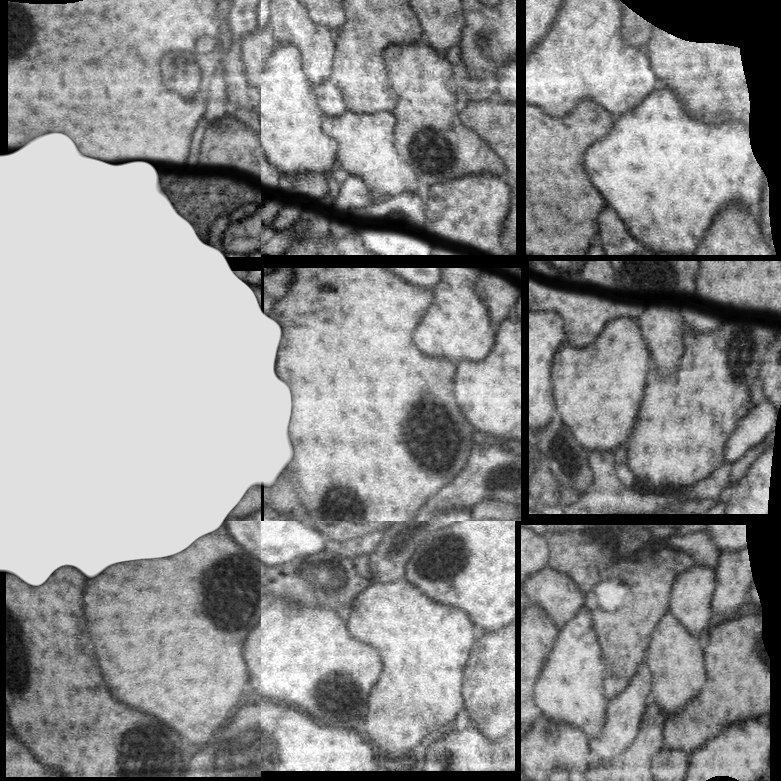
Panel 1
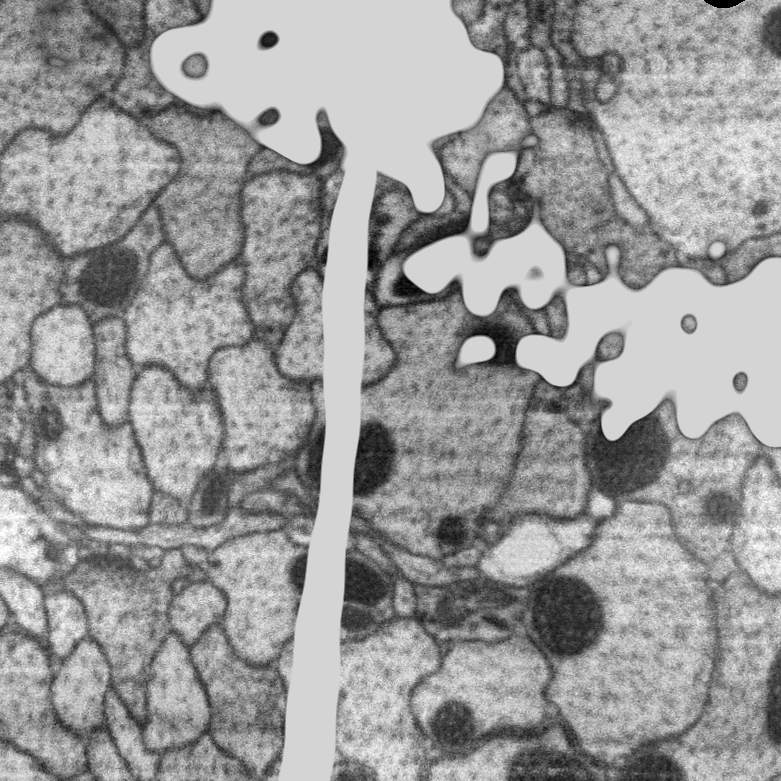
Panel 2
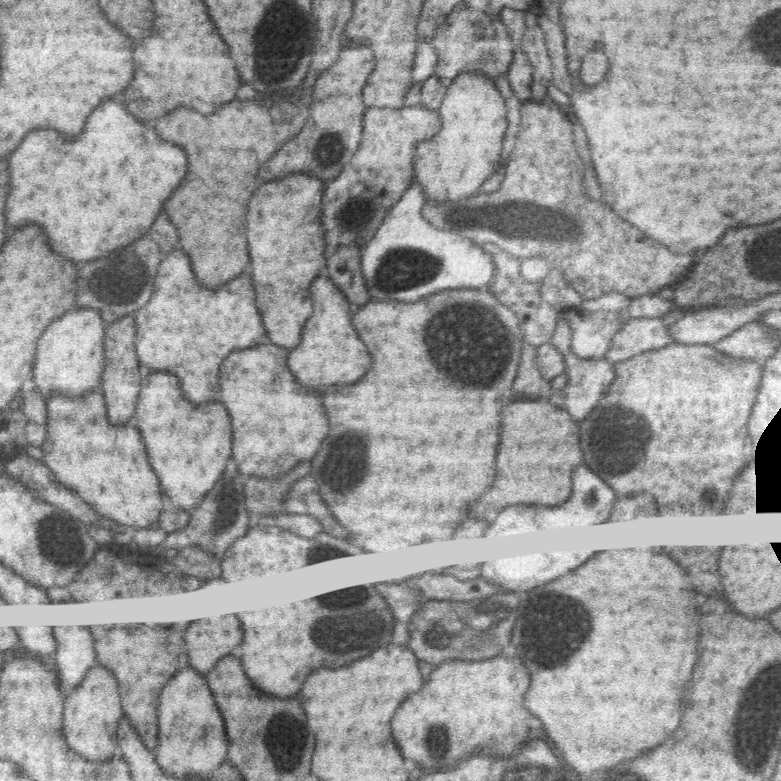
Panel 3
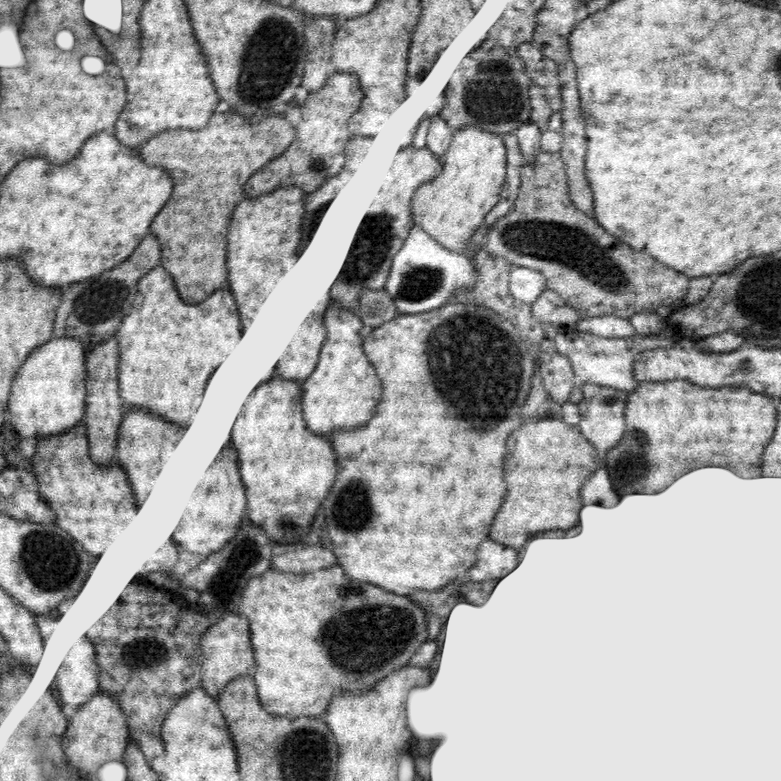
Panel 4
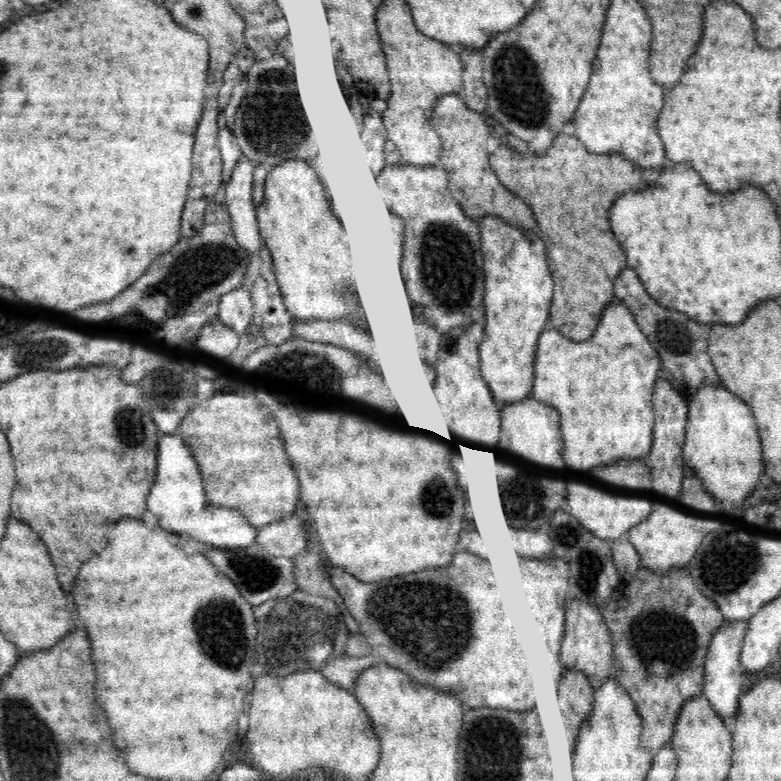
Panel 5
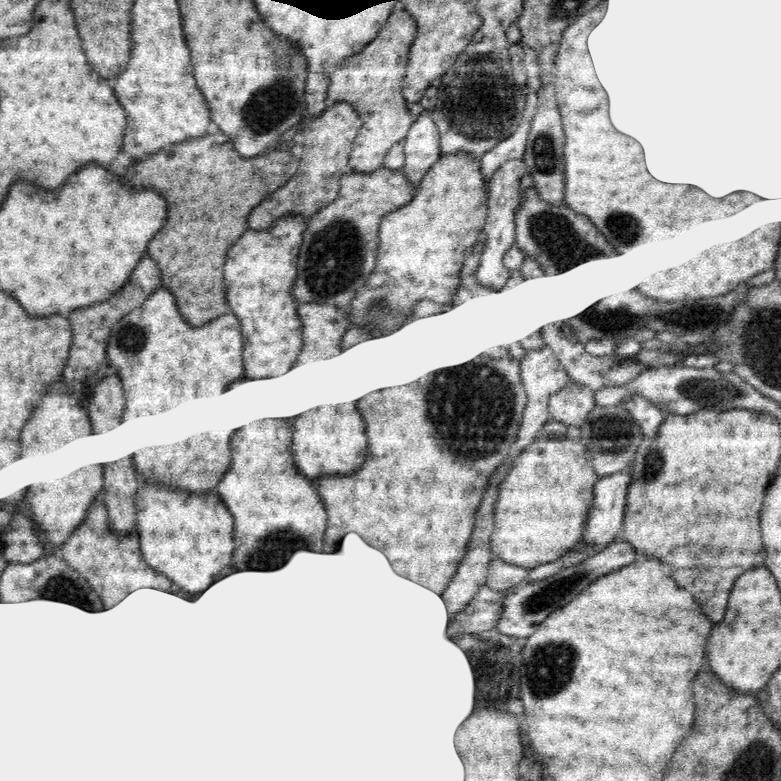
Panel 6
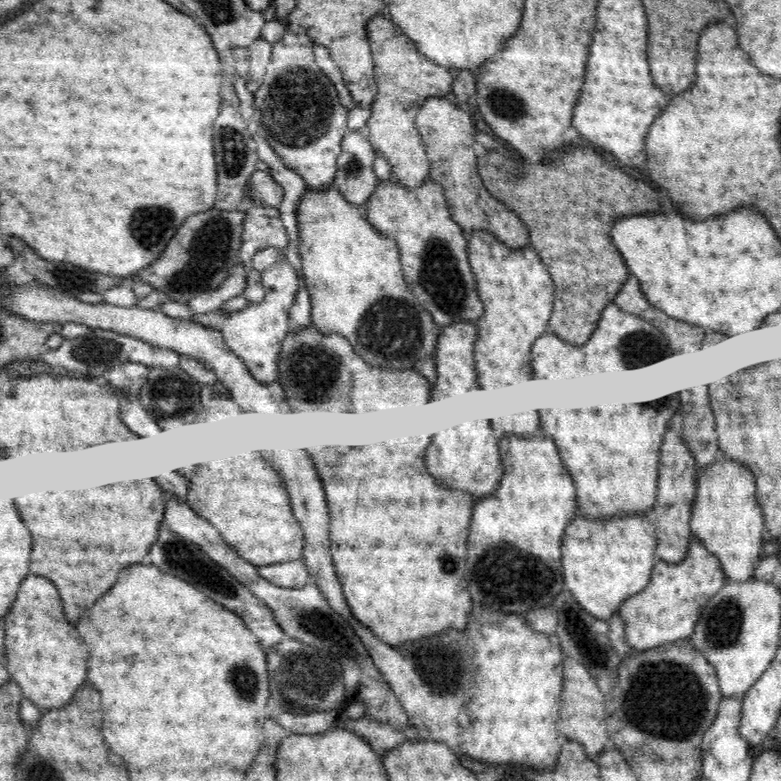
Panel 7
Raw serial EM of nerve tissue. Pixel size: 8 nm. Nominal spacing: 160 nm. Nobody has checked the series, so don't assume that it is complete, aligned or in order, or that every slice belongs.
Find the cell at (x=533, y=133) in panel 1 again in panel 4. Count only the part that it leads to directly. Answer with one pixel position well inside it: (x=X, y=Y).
(x=209, y=167)

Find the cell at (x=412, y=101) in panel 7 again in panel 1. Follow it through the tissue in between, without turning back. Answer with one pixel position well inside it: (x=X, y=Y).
(x=375, y=6)

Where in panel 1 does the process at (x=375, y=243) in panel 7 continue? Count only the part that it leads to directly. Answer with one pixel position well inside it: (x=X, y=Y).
(x=283, y=111)

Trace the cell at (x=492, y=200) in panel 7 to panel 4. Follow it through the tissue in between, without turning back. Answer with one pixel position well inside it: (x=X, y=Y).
(x=317, y=153)

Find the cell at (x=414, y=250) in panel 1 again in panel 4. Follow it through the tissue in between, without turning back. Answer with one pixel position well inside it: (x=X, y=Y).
(x=421, y=276)

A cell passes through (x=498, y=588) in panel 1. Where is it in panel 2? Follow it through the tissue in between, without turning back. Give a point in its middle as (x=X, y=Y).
(x=272, y=592)

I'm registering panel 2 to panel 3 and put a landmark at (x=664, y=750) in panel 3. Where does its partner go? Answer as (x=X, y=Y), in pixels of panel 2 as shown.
(x=688, y=750)

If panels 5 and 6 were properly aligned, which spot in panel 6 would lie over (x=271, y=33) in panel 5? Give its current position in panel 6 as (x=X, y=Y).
(x=490, y=13)

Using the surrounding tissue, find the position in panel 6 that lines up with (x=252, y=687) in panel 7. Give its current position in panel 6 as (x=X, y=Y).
(x=539, y=683)

